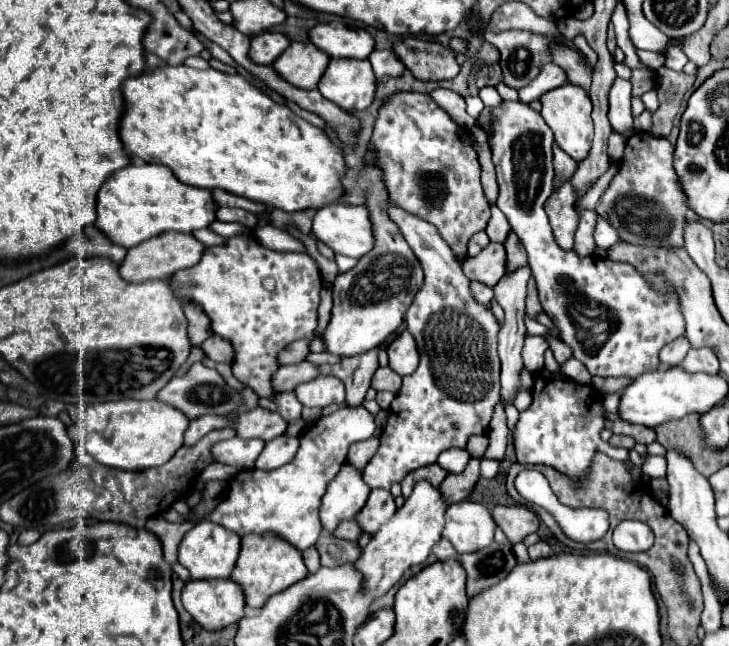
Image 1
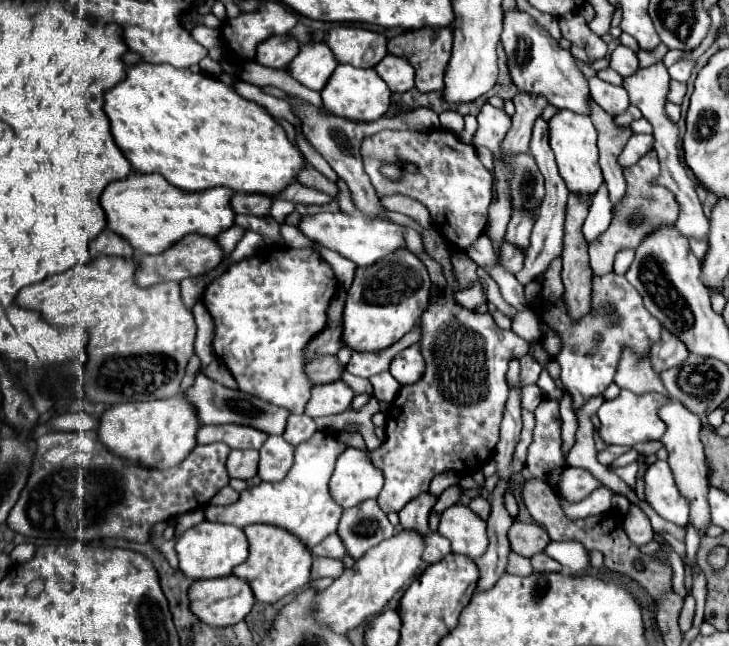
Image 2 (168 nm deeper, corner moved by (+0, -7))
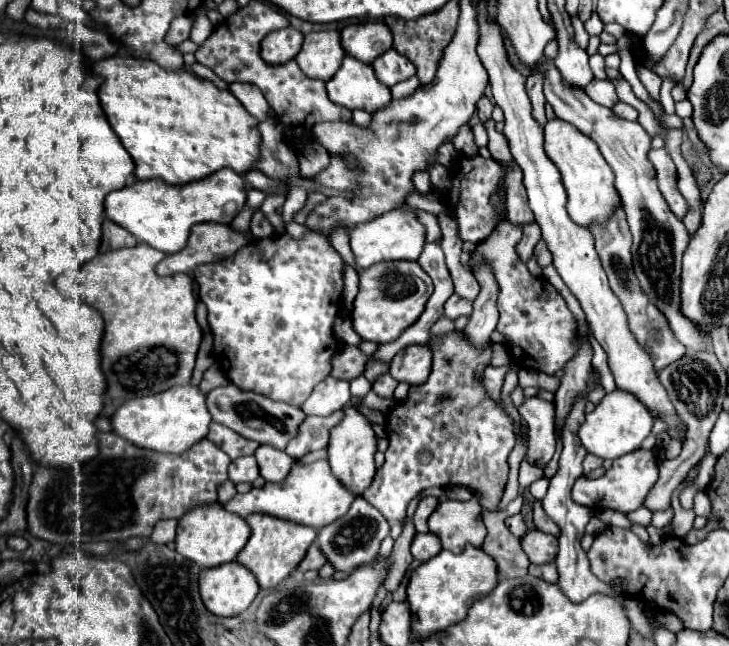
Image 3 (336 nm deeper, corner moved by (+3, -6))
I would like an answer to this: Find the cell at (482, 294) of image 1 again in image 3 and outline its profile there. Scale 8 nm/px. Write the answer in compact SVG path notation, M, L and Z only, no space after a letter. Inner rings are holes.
M452 294L450 298L448 298L448 302L446 302L446 316L454 322L456 318L460 318L460 316L470 316L472 314L472 302L468 302L468 300L464 300L464 298L460 298L458 294Z

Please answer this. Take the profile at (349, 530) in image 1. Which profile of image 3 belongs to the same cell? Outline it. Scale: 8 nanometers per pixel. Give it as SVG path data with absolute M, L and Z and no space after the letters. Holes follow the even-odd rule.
M310 546L304 560L298 564L296 572L306 572L306 570L320 570L326 564L324 554L318 550L318 546Z

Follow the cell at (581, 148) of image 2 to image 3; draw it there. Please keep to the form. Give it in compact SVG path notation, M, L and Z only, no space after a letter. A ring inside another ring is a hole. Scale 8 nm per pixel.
M554 118L546 122L546 154L562 174L562 184L568 192L570 218L584 228L592 224L604 226L620 206L620 196L614 188L614 174L604 162L604 156L600 154L596 142L588 140L586 134L576 130L576 126Z

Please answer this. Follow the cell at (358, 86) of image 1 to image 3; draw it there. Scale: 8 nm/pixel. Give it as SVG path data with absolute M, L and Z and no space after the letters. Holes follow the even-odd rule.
M344 58L340 70L326 82L326 90L332 102L348 110L366 110L374 112L390 104L390 88L384 86L372 66L356 62L356 58Z

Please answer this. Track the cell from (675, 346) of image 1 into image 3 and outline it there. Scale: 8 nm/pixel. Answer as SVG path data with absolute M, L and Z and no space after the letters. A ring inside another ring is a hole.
M620 208L614 214L614 218L610 218L610 222L606 226L592 226L590 232L594 234L596 252L600 256L602 268L608 274L610 288L616 294L616 298L620 300L620 304L622 304L622 308L628 316L628 328L632 328L632 334L634 334L636 342L640 342L640 346L644 346L644 350L648 350L656 370L660 372L662 368L680 360L684 356L686 348L672 334L672 330L668 326L668 320L664 320L664 314L660 314L660 310L656 310L656 306L652 306L652 302L648 302L648 294L644 294L644 290L640 290L640 284L636 282L636 274L632 274L632 254L630 254L632 236L630 236L630 230L628 230L628 224L626 224L624 208Z

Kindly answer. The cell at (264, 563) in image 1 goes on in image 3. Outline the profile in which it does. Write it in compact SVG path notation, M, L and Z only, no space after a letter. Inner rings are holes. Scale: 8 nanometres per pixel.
M250 514L246 522L252 528L252 536L236 560L242 566L246 566L250 572L254 572L260 588L274 588L278 582L290 576L292 570L296 570L296 566L302 562L308 546L314 542L318 532L316 528L308 528L270 514Z

